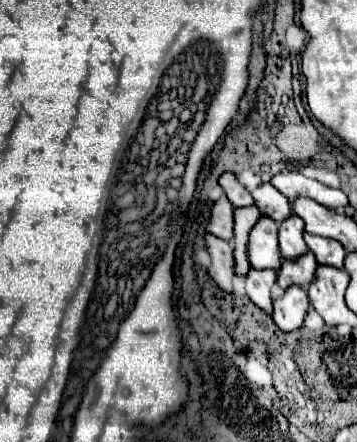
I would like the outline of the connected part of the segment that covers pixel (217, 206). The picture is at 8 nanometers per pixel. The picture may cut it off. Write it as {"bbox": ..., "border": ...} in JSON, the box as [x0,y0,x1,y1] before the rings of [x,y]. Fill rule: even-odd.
{"bbox":[208,197,234,241],"border":[[[222,197],[220,201],[214,203],[208,231],[224,241],[234,239],[234,207],[226,197]]]}

